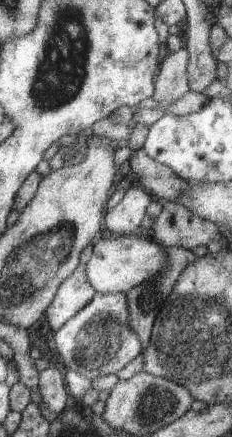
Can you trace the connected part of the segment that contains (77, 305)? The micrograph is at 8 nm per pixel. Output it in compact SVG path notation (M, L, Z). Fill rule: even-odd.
M81 265L60 285L51 307L47 309L45 321L50 329L55 332L61 329L80 309L90 303L96 292L86 274L85 265Z

